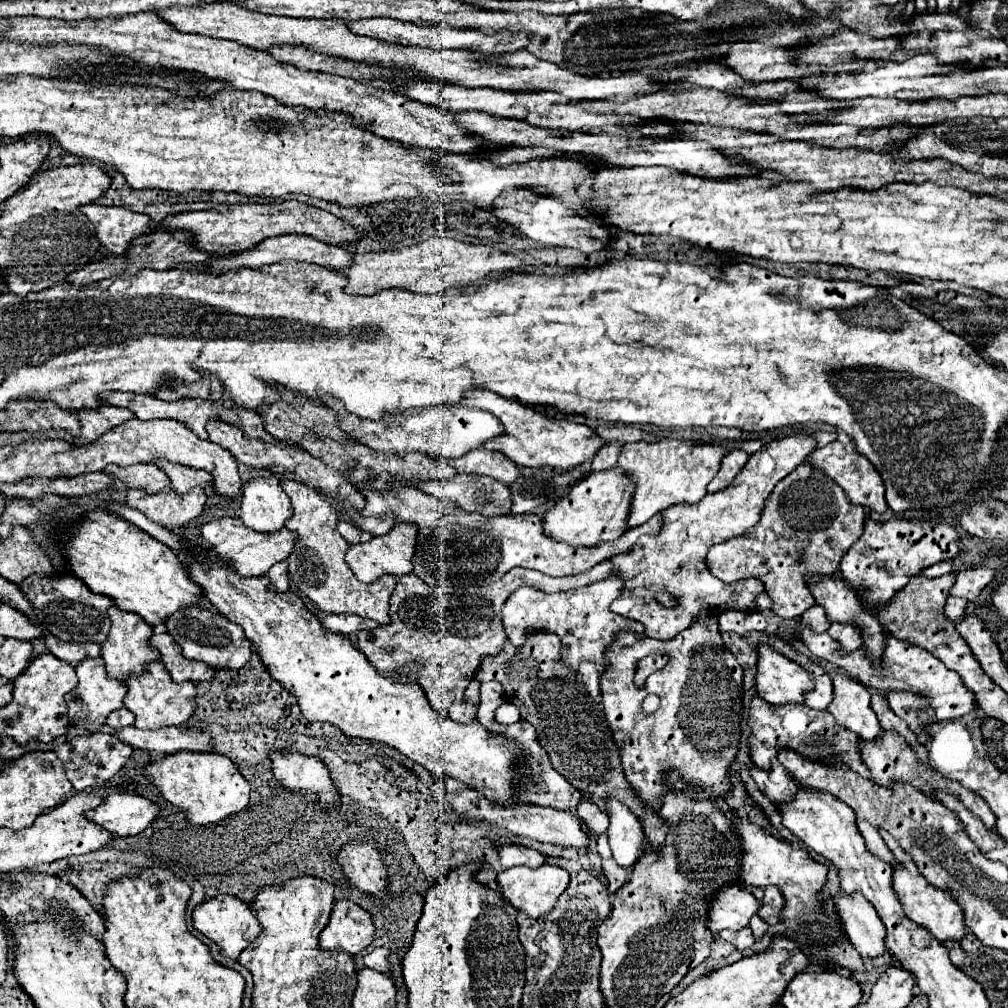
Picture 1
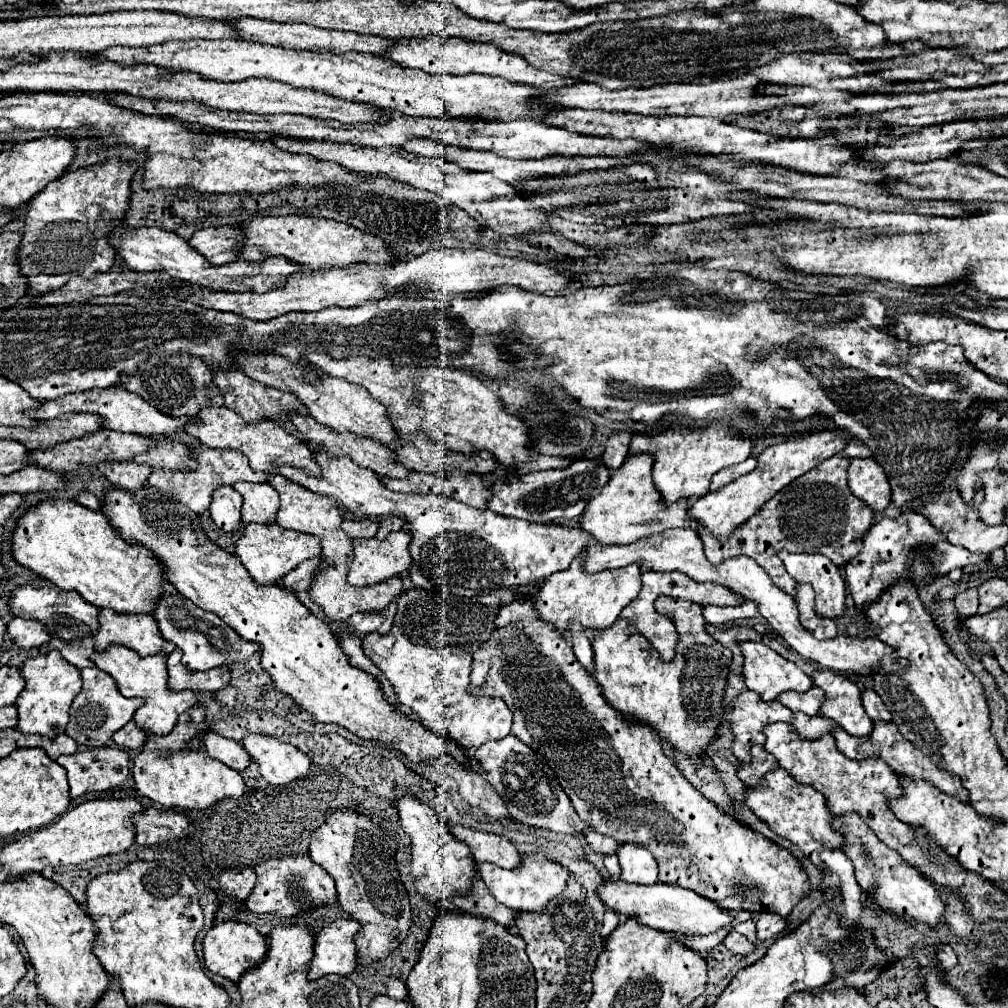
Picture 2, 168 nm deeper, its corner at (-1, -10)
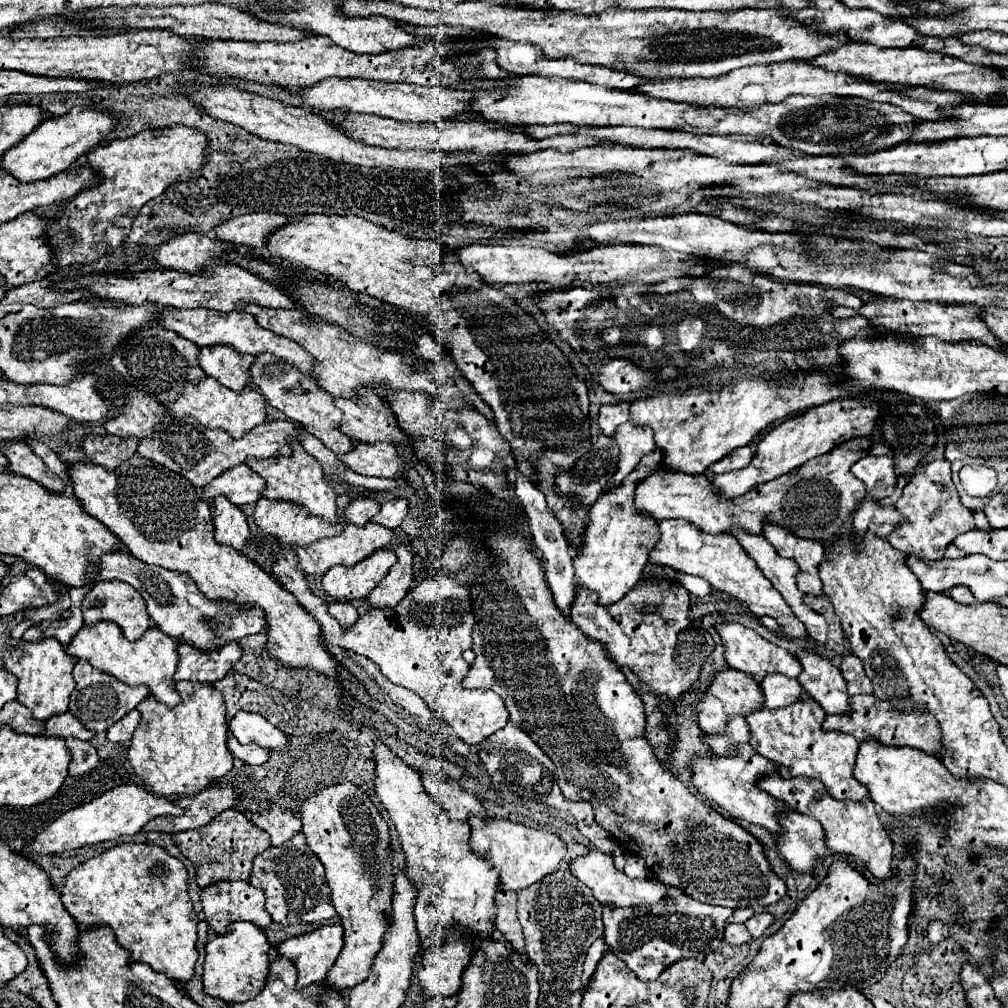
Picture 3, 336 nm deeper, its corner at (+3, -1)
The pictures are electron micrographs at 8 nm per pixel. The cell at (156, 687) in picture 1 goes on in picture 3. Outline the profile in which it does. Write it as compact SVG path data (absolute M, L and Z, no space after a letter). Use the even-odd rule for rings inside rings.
M98 622L94 626L84 626L70 642L66 652L74 658L88 660L94 668L122 680L128 686L148 686L150 696L168 708L176 706L180 702L180 694L176 694L176 682L172 680L172 674L178 664L176 656L178 640L166 636L158 628L150 628L140 640L128 642L126 636L120 632L120 628L112 622Z

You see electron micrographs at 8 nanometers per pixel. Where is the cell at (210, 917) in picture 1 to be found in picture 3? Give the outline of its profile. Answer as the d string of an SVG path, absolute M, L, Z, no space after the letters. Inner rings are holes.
M236 922L224 936L216 936L206 944L204 960L204 992L224 1002L246 1002L254 998L266 980L270 964L270 942L252 922Z

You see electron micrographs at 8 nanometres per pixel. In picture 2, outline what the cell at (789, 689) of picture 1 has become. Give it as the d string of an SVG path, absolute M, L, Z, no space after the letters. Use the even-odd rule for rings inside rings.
M744 641L744 643L740 643L740 649L744 655L744 669L742 669L744 683L748 689L756 691L762 697L762 701L774 701L784 691L808 691L812 687L812 679L802 669L798 669L792 661L780 657L768 645Z

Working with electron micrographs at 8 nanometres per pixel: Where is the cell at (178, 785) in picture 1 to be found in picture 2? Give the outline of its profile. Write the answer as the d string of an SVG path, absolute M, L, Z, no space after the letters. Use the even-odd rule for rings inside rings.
M194 705L182 713L172 733L162 737L148 735L132 767L134 783L140 795L152 799L154 803L160 803L164 809L180 809L180 811L206 809L226 797L240 799L244 795L244 781L238 771L208 757L202 749L186 747L186 743L190 741L188 733L206 733L206 731L208 731L206 709L204 705Z

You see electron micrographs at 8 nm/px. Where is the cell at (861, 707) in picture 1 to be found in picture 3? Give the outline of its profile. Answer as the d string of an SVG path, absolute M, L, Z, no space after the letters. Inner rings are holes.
M800 652L796 656L802 664L802 674L798 676L802 688L824 708L826 714L844 714L850 710L850 696L846 692L846 680L842 672L818 654Z

